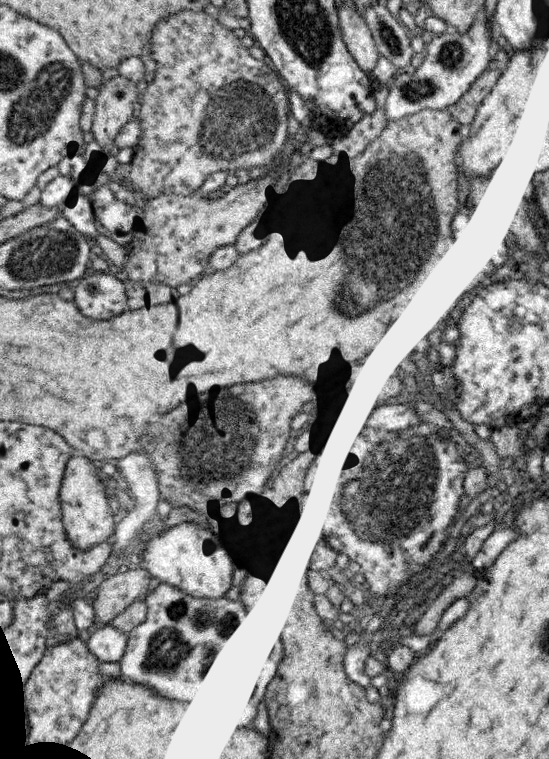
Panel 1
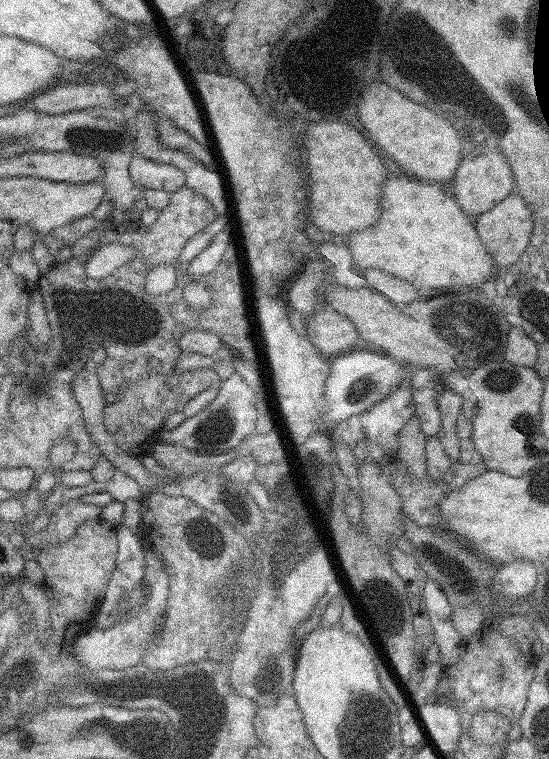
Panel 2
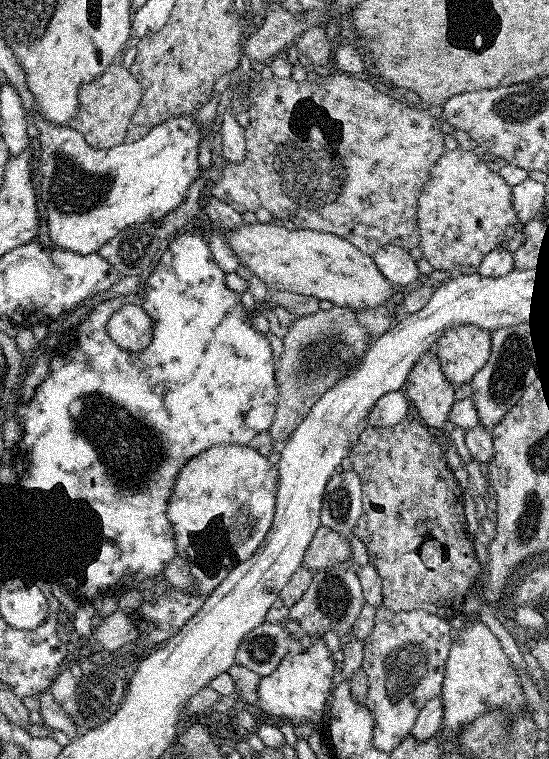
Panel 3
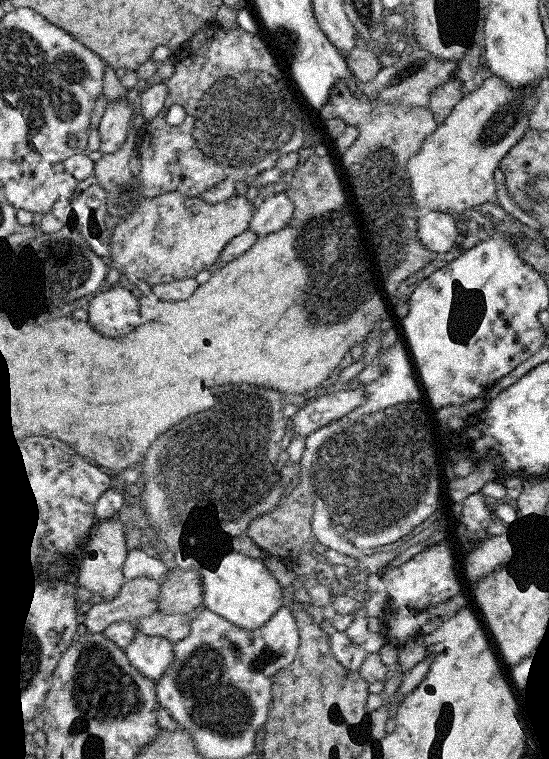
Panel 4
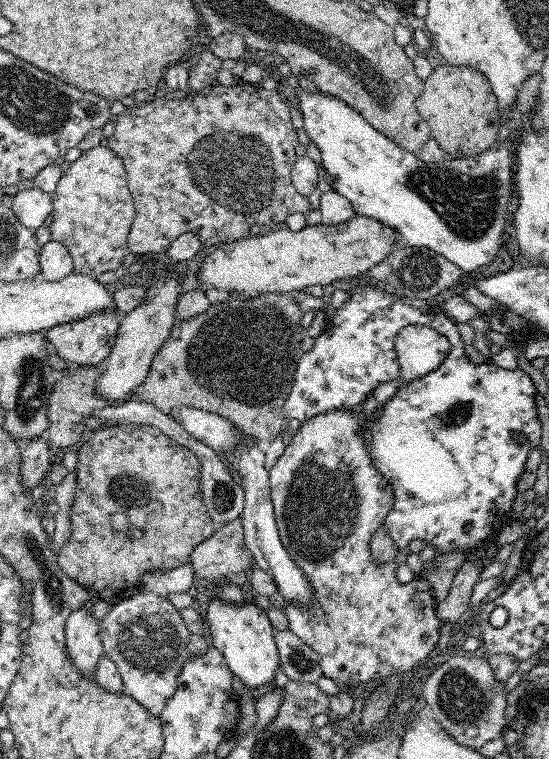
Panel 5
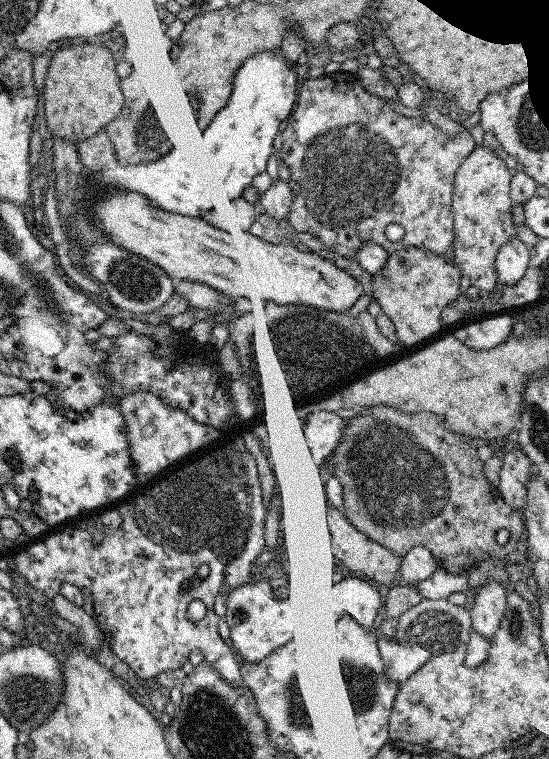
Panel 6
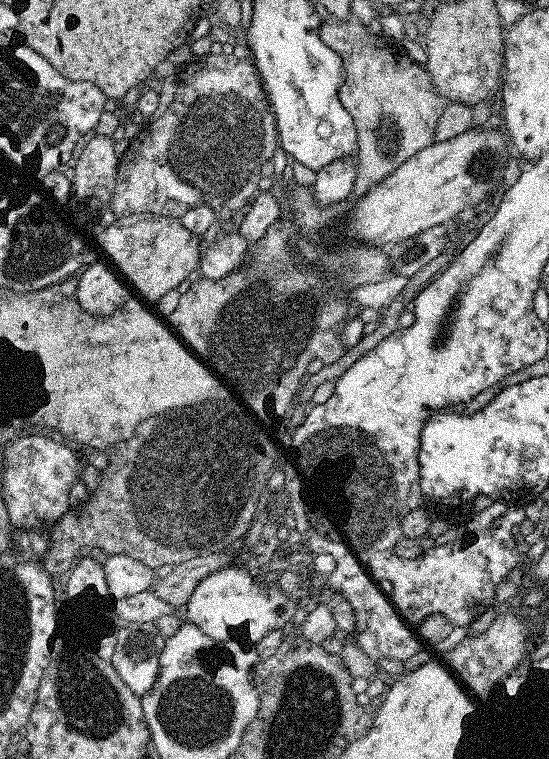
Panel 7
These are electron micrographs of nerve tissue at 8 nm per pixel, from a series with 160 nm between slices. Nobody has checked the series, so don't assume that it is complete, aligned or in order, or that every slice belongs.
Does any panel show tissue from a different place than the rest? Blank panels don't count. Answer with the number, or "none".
2

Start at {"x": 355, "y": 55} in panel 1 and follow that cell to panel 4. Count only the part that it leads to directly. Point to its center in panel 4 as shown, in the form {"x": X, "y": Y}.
{"x": 326, "y": 3}

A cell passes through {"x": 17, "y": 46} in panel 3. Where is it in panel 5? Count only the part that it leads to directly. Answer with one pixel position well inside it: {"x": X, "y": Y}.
{"x": 502, "y": 0}

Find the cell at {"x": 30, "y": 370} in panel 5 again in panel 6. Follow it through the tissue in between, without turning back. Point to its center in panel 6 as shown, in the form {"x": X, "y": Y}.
{"x": 544, "y": 435}

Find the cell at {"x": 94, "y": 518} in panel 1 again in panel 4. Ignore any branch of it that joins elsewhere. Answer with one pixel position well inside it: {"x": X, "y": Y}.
{"x": 101, "y": 572}

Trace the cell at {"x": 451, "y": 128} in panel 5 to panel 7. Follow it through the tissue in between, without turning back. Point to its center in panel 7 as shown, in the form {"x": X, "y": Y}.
{"x": 465, "y": 40}

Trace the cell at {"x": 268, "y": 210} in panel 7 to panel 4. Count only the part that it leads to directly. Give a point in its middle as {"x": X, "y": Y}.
{"x": 276, "y": 212}

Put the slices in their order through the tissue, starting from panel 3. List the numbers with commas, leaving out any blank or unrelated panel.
3, 5, 6, 7, 4, 1

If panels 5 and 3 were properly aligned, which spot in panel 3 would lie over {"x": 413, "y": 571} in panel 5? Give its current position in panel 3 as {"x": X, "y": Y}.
{"x": 128, "y": 576}

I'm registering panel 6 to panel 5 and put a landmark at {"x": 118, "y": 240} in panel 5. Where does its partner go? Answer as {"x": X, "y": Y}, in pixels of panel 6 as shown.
{"x": 459, "y": 258}

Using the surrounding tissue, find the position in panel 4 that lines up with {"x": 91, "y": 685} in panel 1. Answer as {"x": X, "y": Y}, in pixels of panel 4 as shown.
{"x": 121, "y": 698}

